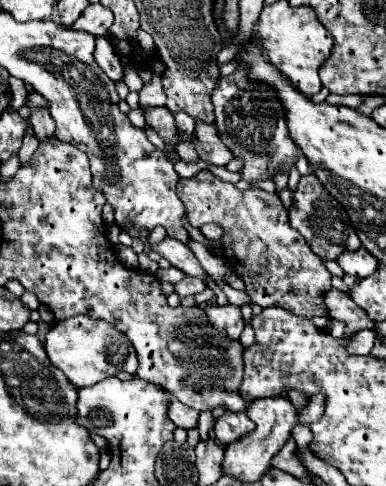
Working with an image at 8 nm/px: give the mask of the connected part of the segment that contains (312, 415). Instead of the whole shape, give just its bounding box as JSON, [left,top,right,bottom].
[298,392,324,425]

